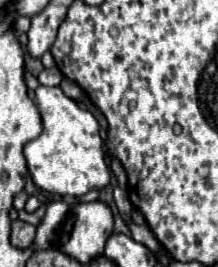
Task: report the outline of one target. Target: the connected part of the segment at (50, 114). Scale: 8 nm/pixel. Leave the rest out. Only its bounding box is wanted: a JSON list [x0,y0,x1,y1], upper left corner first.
[23,85,109,197]

